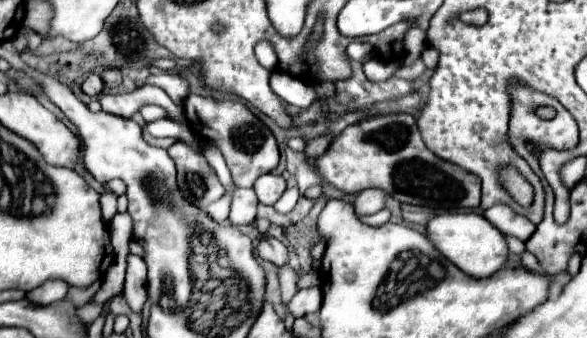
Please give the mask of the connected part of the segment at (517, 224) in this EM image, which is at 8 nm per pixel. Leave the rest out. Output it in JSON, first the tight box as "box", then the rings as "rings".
{"box":[484,206,536,242],"rings":[[[492,206],[492,208],[484,210],[484,218],[488,218],[502,234],[516,236],[522,242],[526,242],[536,230],[536,226],[528,218],[516,214],[508,206]]]}

